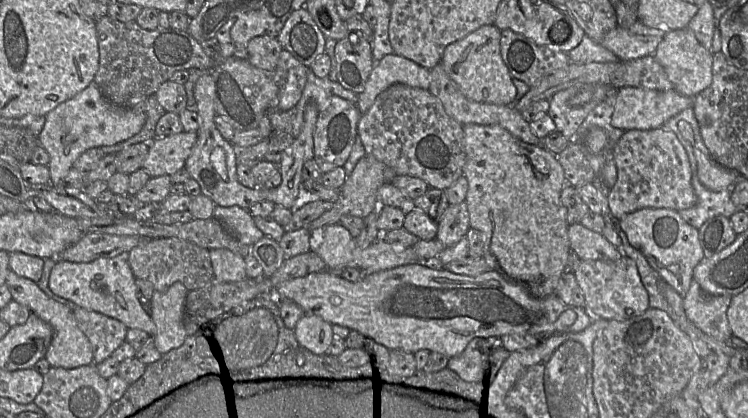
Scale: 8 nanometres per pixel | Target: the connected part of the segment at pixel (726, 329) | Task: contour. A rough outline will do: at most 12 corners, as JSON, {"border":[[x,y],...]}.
{"border":[[692,280],[683,306],[702,332],[729,340],[732,296],[705,291]]}

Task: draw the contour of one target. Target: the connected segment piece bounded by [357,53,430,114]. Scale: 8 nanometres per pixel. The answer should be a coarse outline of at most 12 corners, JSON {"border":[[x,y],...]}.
{"border":[[396,54],[376,62],[357,108],[393,84],[428,89],[430,70]]}

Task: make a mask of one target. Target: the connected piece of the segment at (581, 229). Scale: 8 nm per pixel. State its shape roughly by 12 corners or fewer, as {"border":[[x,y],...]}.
{"border":[[568,226],[571,251],[583,260],[618,260],[624,254],[602,234]]}

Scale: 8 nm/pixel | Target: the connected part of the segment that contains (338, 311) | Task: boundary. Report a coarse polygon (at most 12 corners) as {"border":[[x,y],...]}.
{"border":[[326,269],[278,300],[390,350],[543,340],[594,318],[494,270]]}

